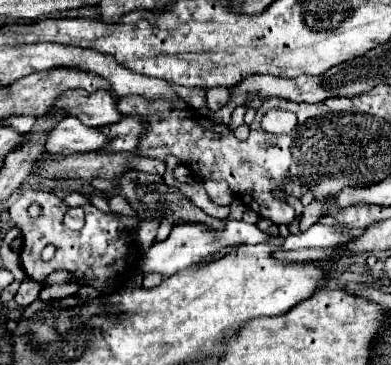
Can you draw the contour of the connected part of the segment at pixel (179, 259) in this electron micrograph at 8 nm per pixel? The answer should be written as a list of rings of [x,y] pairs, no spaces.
[[[227,221],[223,229],[207,229],[205,225],[199,223],[179,223],[171,229],[169,237],[163,241],[157,241],[151,245],[151,249],[143,255],[141,261],[141,271],[155,271],[161,273],[163,277],[171,277],[177,271],[189,267],[191,263],[203,261],[209,255],[215,255],[217,251],[225,249],[225,247],[233,247],[233,245],[241,245],[241,243],[265,243],[269,241],[269,235],[259,231],[255,225],[249,225],[245,221]]]

